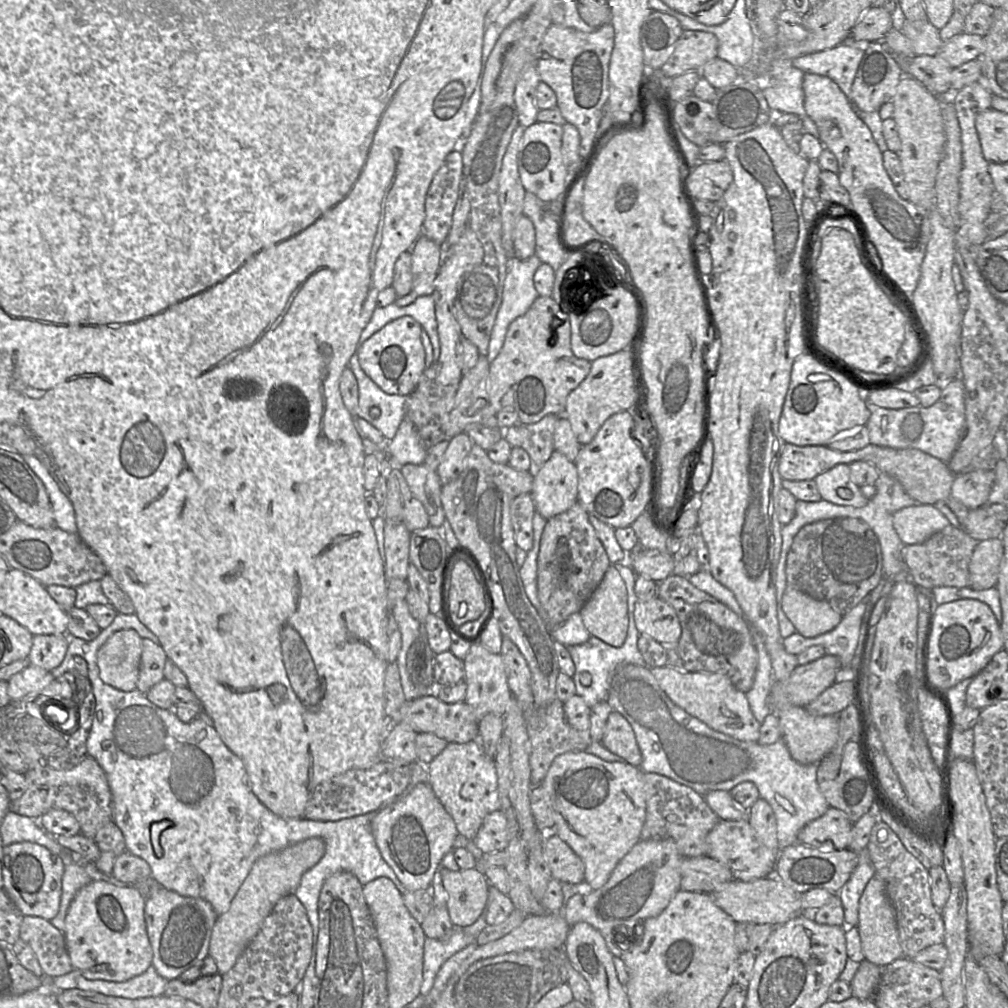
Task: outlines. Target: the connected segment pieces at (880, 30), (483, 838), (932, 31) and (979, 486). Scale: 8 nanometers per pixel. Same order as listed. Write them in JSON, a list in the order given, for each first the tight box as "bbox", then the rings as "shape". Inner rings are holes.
[{"bbox":[847,7,892,43],"shape":[[[870,7],[853,27],[847,40],[851,43],[885,41],[892,29],[892,15],[884,7]]]},{"bbox":[473,810,507,853],"shape":[[[501,810],[484,818],[473,843],[482,853],[500,852],[507,848],[507,819]]]},{"bbox":[901,19,942,56],"shape":[[[905,19],[901,32],[911,41],[916,56],[936,56],[942,48],[940,31],[928,20],[909,21]]]},{"bbox":[950,470,995,511],"shape":[[[974,470],[955,475],[950,497],[970,511],[987,502],[995,481],[993,470]]]}]

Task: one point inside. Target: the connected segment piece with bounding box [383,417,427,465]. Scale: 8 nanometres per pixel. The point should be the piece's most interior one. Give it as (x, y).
(406, 447)

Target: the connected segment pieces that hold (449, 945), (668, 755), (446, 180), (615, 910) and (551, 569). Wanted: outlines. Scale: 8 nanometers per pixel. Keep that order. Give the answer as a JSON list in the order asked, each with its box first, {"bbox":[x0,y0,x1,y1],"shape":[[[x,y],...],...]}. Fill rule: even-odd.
[{"bbox":[420,927,476,996],"shape":[[[459,927],[447,940],[426,937],[424,941],[423,981],[420,993],[426,996],[433,987],[436,975],[444,962],[467,945],[474,943],[476,937],[468,935]]]},{"bbox":[608,664,830,850],"shape":[[[621,664],[611,680],[608,703],[631,725],[642,755],[639,768],[646,773],[666,776],[680,784],[688,786],[700,795],[713,790],[730,791],[744,781],[753,782],[759,797],[772,807],[777,820],[777,838],[779,850],[798,842],[798,834],[809,822],[821,817],[830,808],[817,783],[819,763],[803,765],[795,761],[780,738],[770,745],[761,745],[757,741],[741,741],[715,731],[696,717],[674,704],[660,688],[647,666]]]},{"bbox":[422,149,463,245],"shape":[[[454,149],[435,173],[426,194],[422,234],[438,245],[445,242],[452,226],[463,168],[463,154]]]},{"bbox":[561,839,683,958],"shape":[[[671,839],[640,840],[617,864],[603,887],[575,893],[565,903],[561,914],[570,927],[578,922],[586,922],[597,929],[610,953],[622,958],[634,946],[632,942],[628,944],[628,939],[633,938],[635,926],[661,914],[681,889],[682,860],[683,857]],[[620,925],[627,927],[627,933],[616,931],[616,943],[613,932]],[[619,935],[623,938],[622,941],[619,940]]]},{"bbox":[537,502,611,631],"shape":[[[576,502],[567,511],[548,519],[541,537],[537,560],[537,590],[542,606],[542,619],[550,627],[550,631],[565,622],[571,614],[581,610],[611,565],[588,516],[589,514],[582,505]]]}]

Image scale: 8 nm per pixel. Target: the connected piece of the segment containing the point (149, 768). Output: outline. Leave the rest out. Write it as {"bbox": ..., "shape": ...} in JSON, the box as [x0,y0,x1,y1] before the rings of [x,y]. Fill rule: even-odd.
{"bbox":[50,613,406,953],"shape":[[[118,613],[113,622],[105,629],[102,629],[100,634],[92,641],[86,641],[81,638],[69,637],[69,644],[66,655],[64,657],[63,662],[55,669],[50,671],[54,677],[54,679],[61,677],[66,673],[72,674],[75,676],[88,676],[91,681],[93,693],[95,696],[95,713],[92,722],[92,726],[89,732],[89,736],[86,741],[86,751],[87,756],[96,760],[96,762],[100,765],[103,771],[106,774],[109,788],[112,795],[112,820],[116,824],[116,826],[122,832],[124,837],[126,851],[128,851],[133,856],[139,857],[143,859],[150,866],[151,869],[151,877],[154,882],[159,886],[175,892],[184,897],[192,897],[192,898],[201,898],[212,906],[214,911],[218,916],[224,914],[228,911],[230,904],[237,894],[240,886],[243,884],[244,880],[248,876],[252,865],[254,862],[260,857],[280,851],[292,844],[301,842],[308,838],[319,837],[324,840],[325,843],[325,853],[323,857],[319,860],[317,864],[315,864],[312,868],[307,870],[301,877],[301,881],[298,887],[295,889],[294,894],[299,898],[301,903],[304,905],[308,919],[312,926],[312,953],[316,953],[316,943],[319,934],[319,917],[318,917],[318,901],[322,886],[325,880],[331,875],[340,872],[347,871],[352,873],[357,877],[362,886],[366,885],[368,882],[379,878],[379,877],[387,877],[393,881],[397,889],[401,894],[404,894],[406,889],[400,880],[395,875],[393,869],[387,864],[387,862],[383,859],[379,848],[376,845],[375,838],[372,833],[371,821],[376,812],[370,812],[358,816],[354,816],[351,818],[346,818],[338,821],[314,821],[306,818],[283,818],[274,813],[272,813],[267,807],[265,807],[258,798],[252,792],[249,781],[247,777],[247,773],[244,767],[243,761],[233,754],[227,746],[220,739],[217,731],[211,724],[211,722],[205,717],[204,714],[199,714],[196,719],[191,721],[190,723],[182,722],[176,715],[173,709],[162,709],[151,701],[149,701],[144,693],[135,689],[131,692],[120,691],[108,684],[105,684],[99,677],[99,668],[97,664],[97,653],[100,647],[107,641],[107,639],[113,635],[115,632],[123,629],[134,629],[137,633],[142,637],[151,640],[154,643],[160,644],[158,637],[151,632],[137,617],[136,614],[126,615]],[[168,820],[172,823],[171,827],[166,828],[161,831],[159,835],[158,844],[163,850],[162,857],[157,857],[154,854],[152,842],[151,842],[151,833],[150,827],[153,823],[159,823],[161,821]]]}

